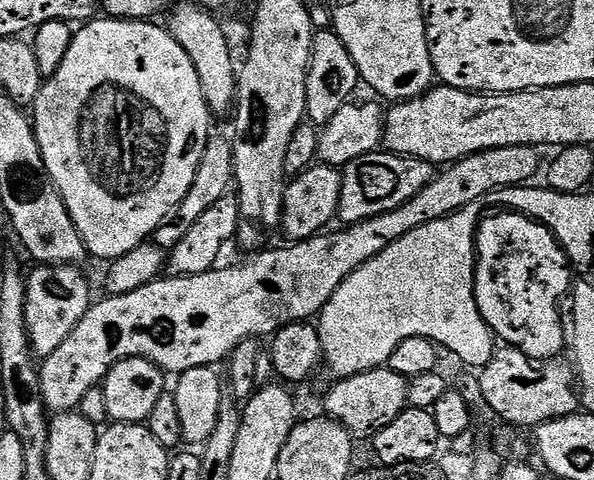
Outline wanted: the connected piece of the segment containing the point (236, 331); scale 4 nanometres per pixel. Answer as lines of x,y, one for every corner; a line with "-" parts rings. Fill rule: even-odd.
510,145
502,149
486,149
479,151
473,155
467,155
464,159
459,159
456,163
449,163
439,173
437,173
430,181
430,185
426,185
426,189
422,189
418,193
414,193
414,197
410,197
410,201
406,201
402,205
398,205
398,209
390,209
390,213
382,213
378,217
370,217
363,219
361,223
354,223
345,226
344,231
336,231
333,235
329,233
321,233
310,239
301,239
293,242
292,247
276,247
271,249
263,249
255,252
241,267
224,267
213,269
206,273
198,273
194,277
161,277
156,279
150,285
142,285
142,289
134,289
134,293
126,293
125,295
108,295
104,300
93,302
88,308
88,312
82,317
82,321
78,321
78,325
74,325
74,333
70,333
70,337
66,337
66,341
62,341
62,345
58,345
58,349
54,349
54,353
50,353
43,360
42,366
39,368
40,384
42,385
42,397
44,405
49,412
59,413
61,411
74,411
79,408
82,397
86,397
86,393
90,393
92,387
99,387
103,384
106,376
110,373
110,369
114,365
118,365
120,359
149,359
154,365
158,365
161,371
165,373
179,373
186,369
198,369
199,367
216,367
223,364
231,355
234,348
242,345
242,341
247,339
263,340
265,337
271,337
276,334
280,328
298,323
301,321
311,320
313,317
319,316
320,310
323,309
330,301
330,297
334,297
334,293
342,285
342,281
346,281
346,277
350,277
350,273
354,273
362,265
366,265
366,261
370,261
374,257
378,257
378,253
382,253
382,249
386,249
390,245
394,245
394,241
398,241
402,237
406,237
406,233
410,233
414,229
418,229
422,225
430,225
430,221
438,221
445,219
448,215
454,214
455,211
461,211
466,205
471,203
480,203
487,200
495,191
503,191
505,187
523,187
536,175
536,170
540,167
541,152
534,147
523,147
522,145

